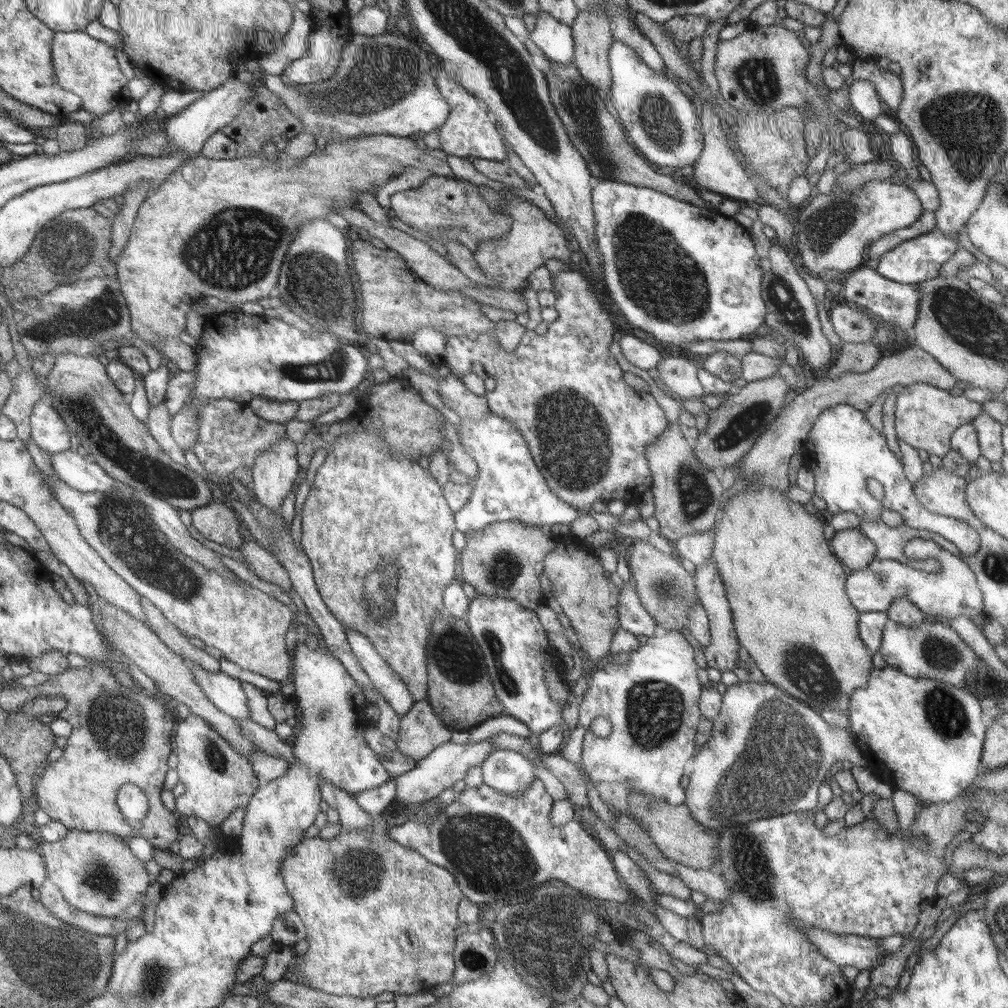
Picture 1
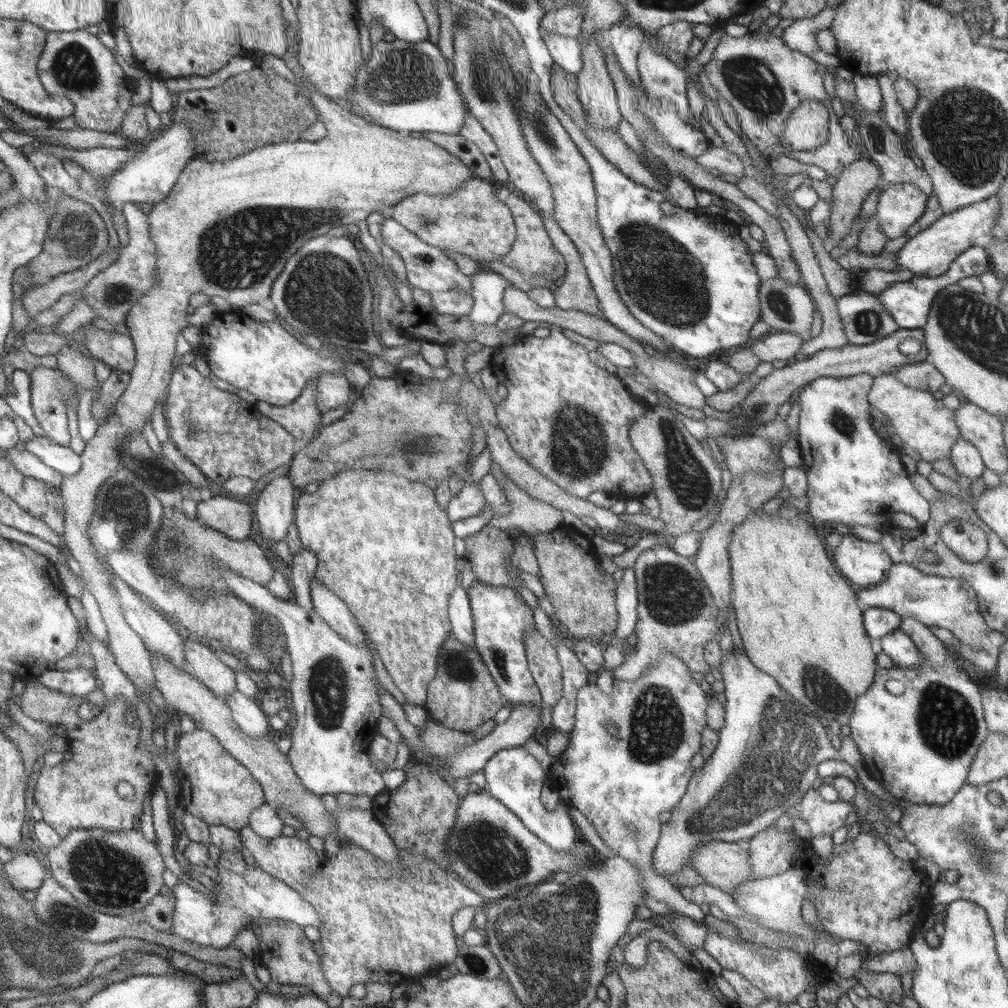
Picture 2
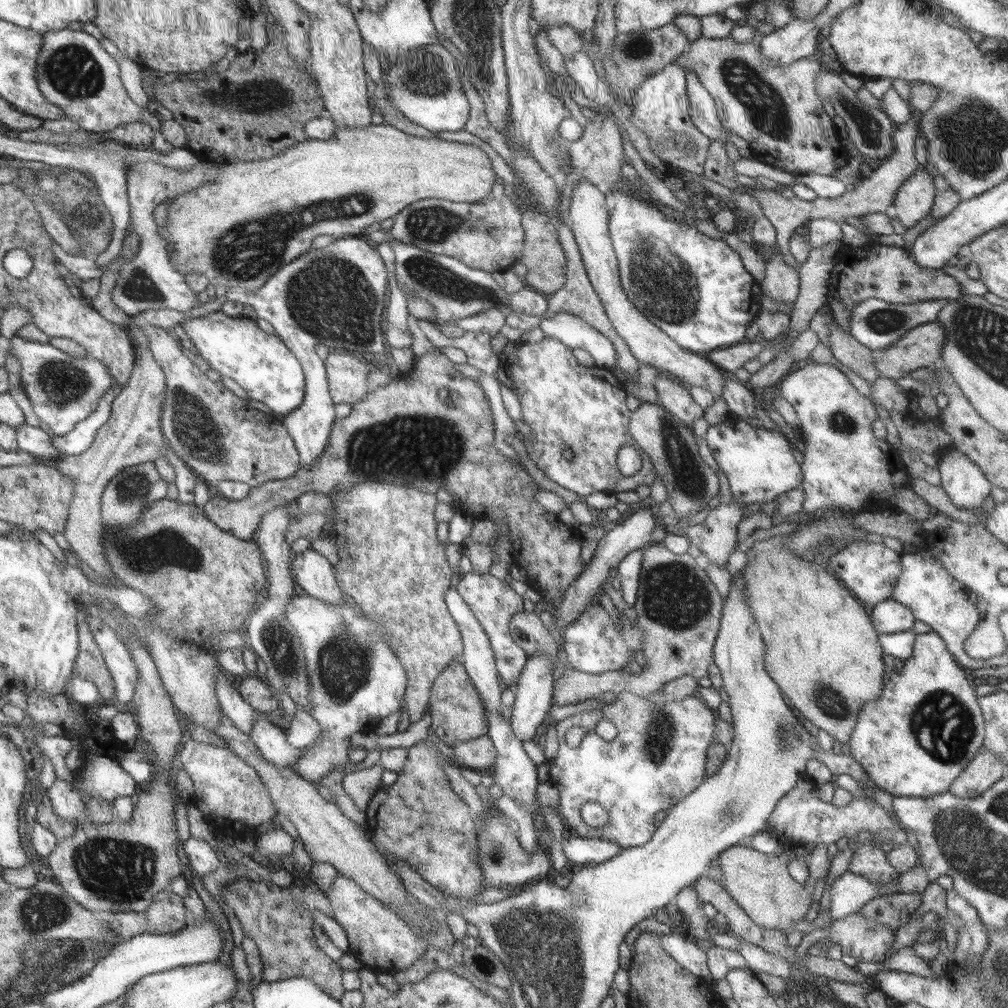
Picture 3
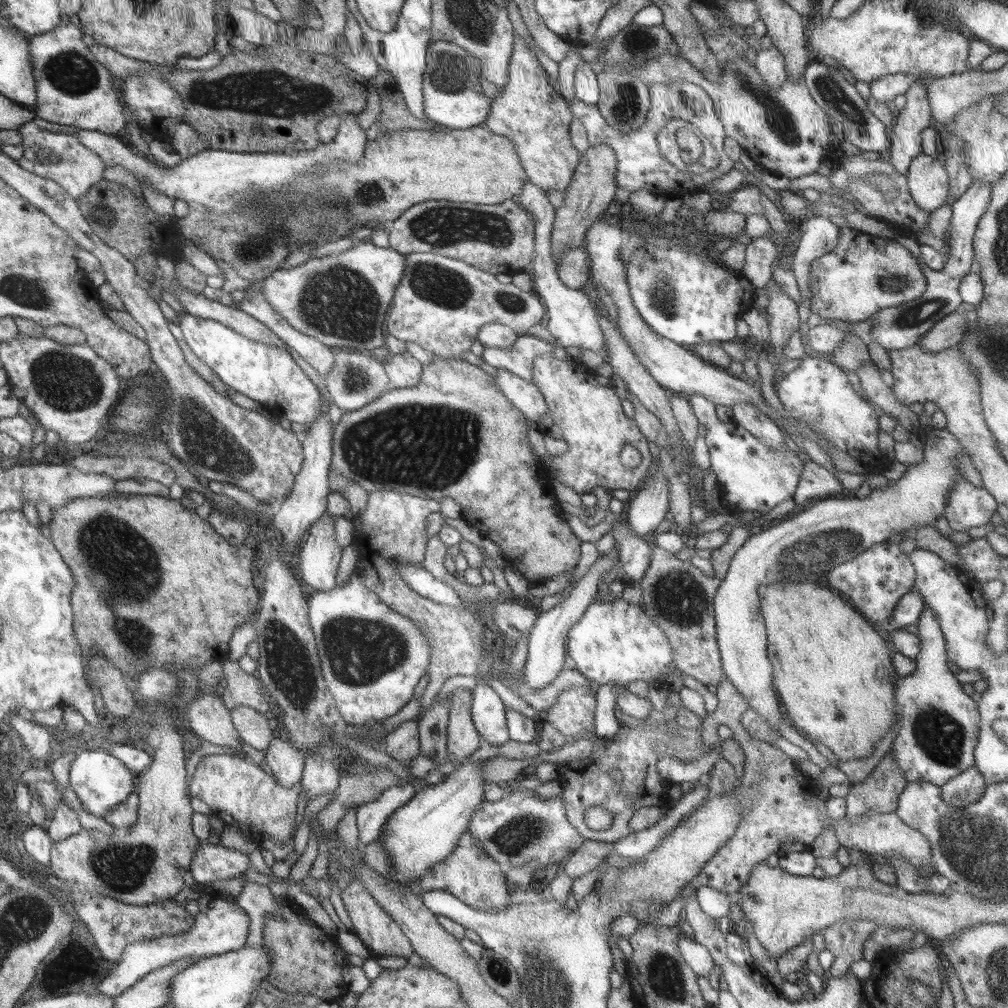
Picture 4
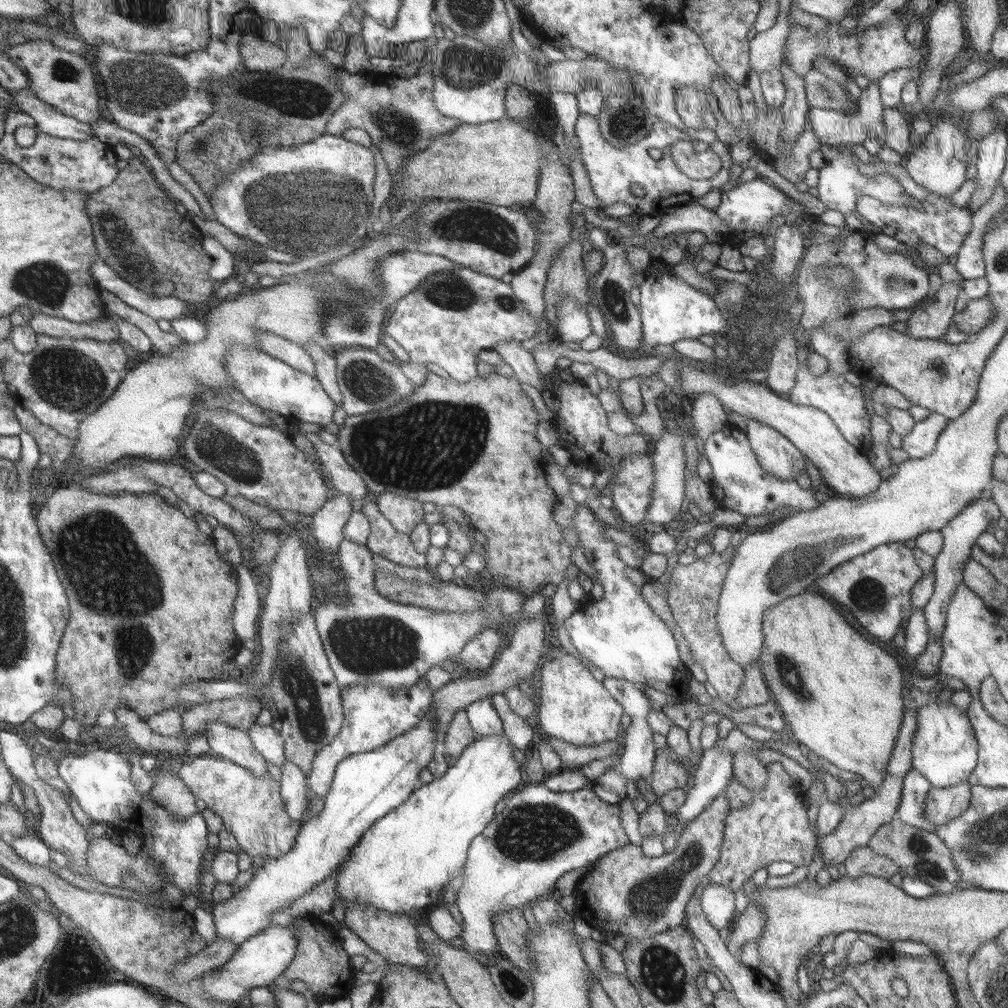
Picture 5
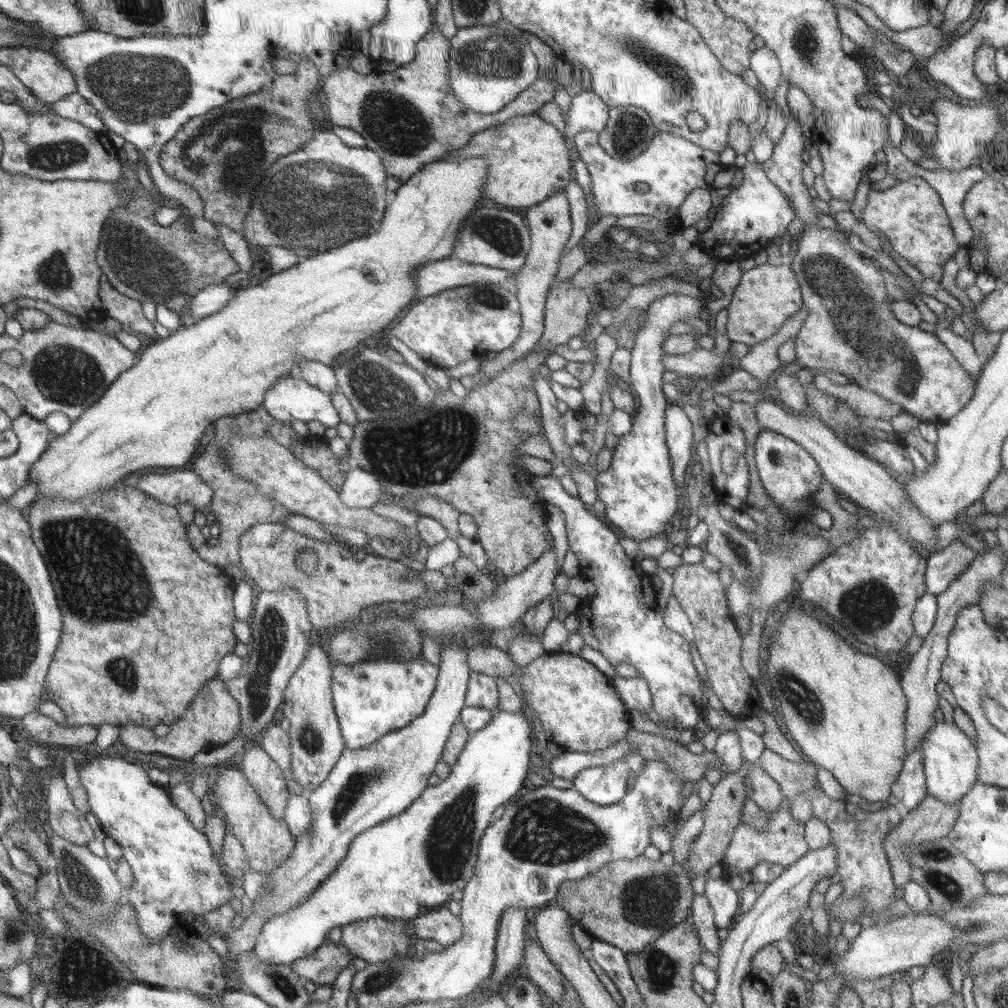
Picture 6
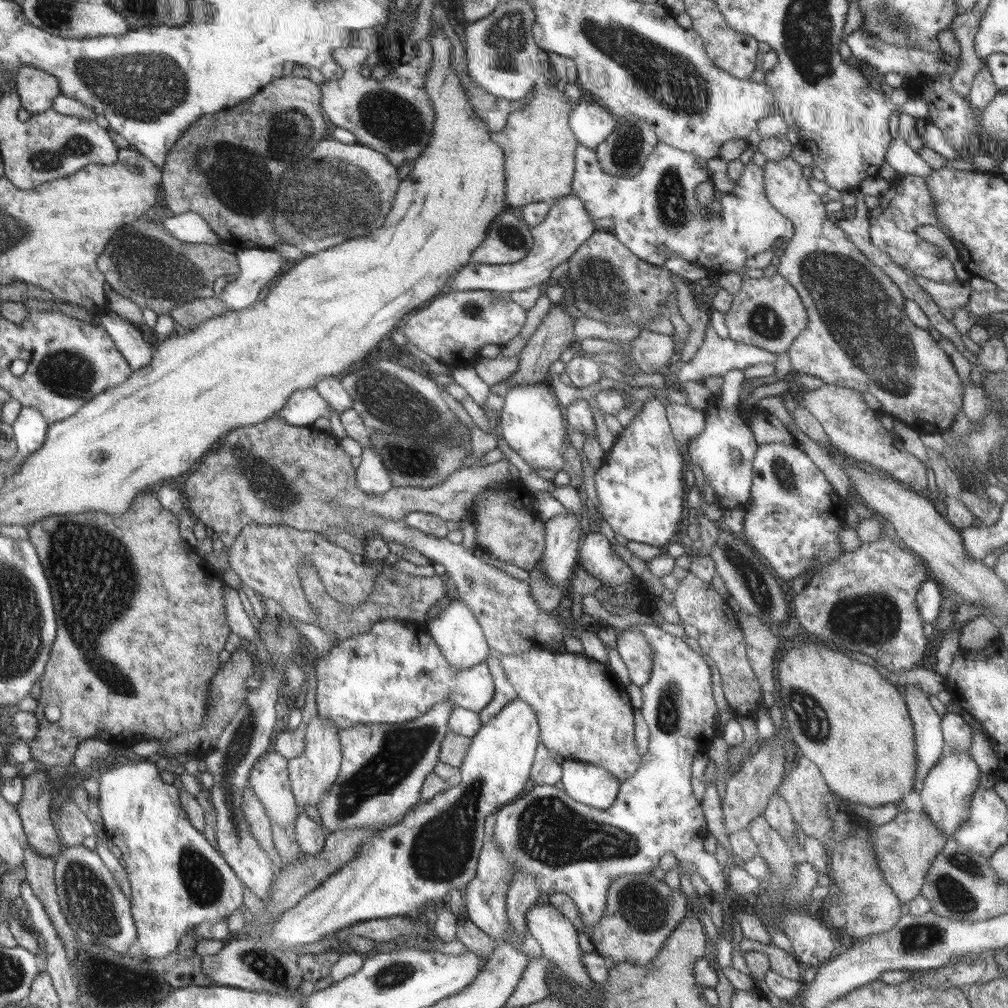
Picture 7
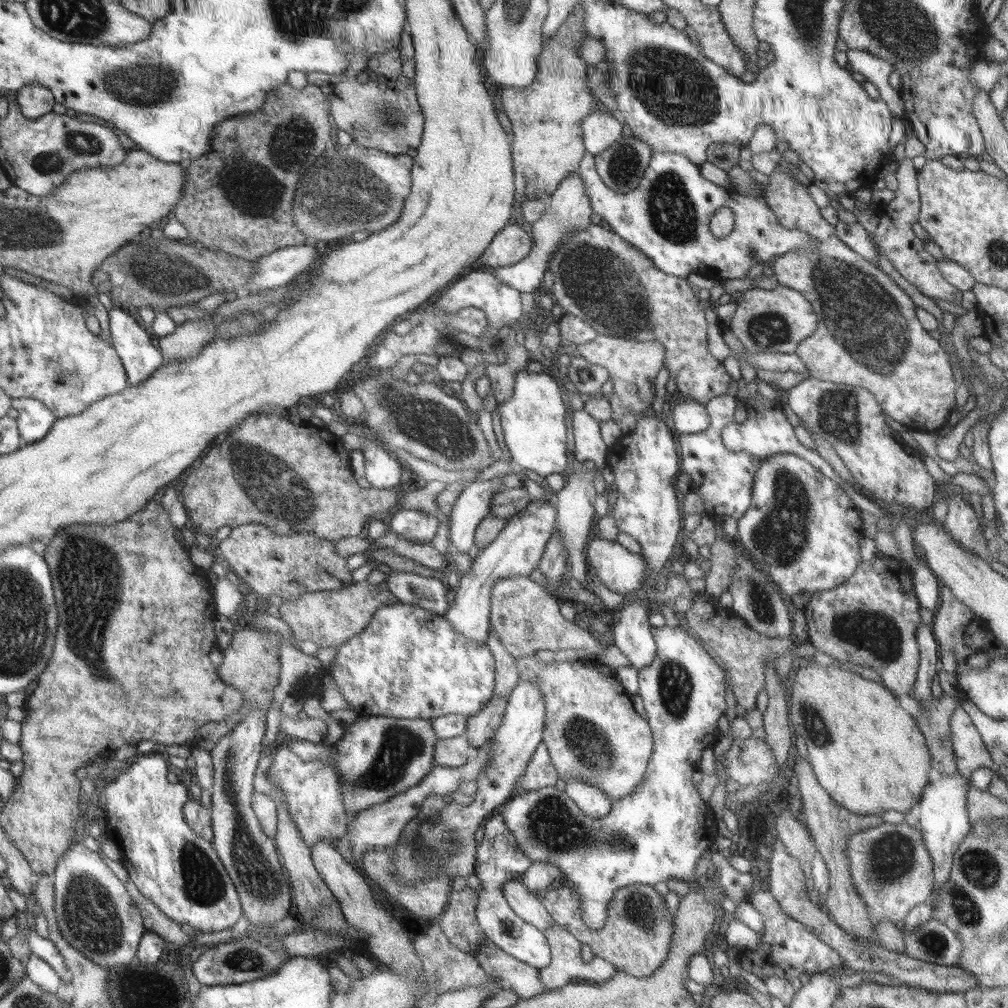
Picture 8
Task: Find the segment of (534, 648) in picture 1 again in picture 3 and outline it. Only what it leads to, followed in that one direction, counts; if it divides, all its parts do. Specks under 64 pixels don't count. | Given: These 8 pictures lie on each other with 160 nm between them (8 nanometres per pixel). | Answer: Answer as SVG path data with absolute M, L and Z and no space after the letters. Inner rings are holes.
M472 572L461 574L456 584L456 589L468 603L472 613L489 636L502 687L516 686L519 682L520 673L524 670L524 665L530 658L516 642L510 628L512 616L516 612L522 612L523 610L523 597L520 596L520 593L514 591L504 580L492 576L489 572L486 574L474 574Z

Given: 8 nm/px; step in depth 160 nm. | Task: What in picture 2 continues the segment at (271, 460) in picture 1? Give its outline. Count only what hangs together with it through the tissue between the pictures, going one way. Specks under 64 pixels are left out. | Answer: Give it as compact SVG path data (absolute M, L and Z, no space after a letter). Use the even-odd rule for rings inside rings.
M288 474L283 478L276 478L266 482L264 489L258 494L256 502L253 504L253 511L256 513L256 523L260 527L260 532L264 539L269 541L272 546L272 541L284 541L288 528L292 524L294 514L294 485L288 479Z

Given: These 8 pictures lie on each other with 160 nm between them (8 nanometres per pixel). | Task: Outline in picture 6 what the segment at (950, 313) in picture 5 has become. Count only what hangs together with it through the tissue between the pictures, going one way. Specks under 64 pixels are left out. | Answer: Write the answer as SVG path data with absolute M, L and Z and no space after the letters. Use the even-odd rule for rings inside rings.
M938 317L938 323L934 324L934 333L948 347L948 350L957 358L961 367L974 379L979 378L983 364L978 359L978 354L971 342L964 336L956 335L950 325L952 319Z

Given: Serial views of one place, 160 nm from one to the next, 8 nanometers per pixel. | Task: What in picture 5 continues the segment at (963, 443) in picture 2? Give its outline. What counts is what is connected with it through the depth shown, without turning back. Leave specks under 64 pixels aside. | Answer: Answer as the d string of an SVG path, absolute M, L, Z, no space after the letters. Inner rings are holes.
M982 497L970 503L960 515L950 520L950 523L941 530L943 535L942 551L935 557L933 568L935 589L922 611L924 612L924 618L926 618L926 624L928 624L930 641L940 641L942 632L944 632L948 605L951 603L958 585L963 583L964 565L970 561L971 550L977 544L977 538L980 534L986 533L986 529L990 524L998 522L1000 516L1000 510L993 500ZM938 699L934 702L917 710L919 723L911 748L913 768L921 772L934 788L959 786L966 782L970 773L976 769L978 741L964 711L958 710L950 699L943 704L939 703Z

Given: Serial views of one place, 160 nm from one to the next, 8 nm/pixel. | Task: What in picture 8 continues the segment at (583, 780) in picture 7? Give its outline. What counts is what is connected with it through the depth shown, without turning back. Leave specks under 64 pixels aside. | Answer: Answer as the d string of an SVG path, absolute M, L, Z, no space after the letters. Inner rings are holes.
M571 778L566 780L564 792L579 807L581 811L592 818L602 818L611 811L611 800L597 786L588 786L579 780L579 778Z

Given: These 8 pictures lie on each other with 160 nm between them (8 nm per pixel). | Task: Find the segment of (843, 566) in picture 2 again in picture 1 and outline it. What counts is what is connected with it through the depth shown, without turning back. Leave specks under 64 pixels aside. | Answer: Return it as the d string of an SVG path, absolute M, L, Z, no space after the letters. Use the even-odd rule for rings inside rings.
M859 529L836 531L829 544L836 559L848 572L870 567L870 563L874 562L876 546Z

